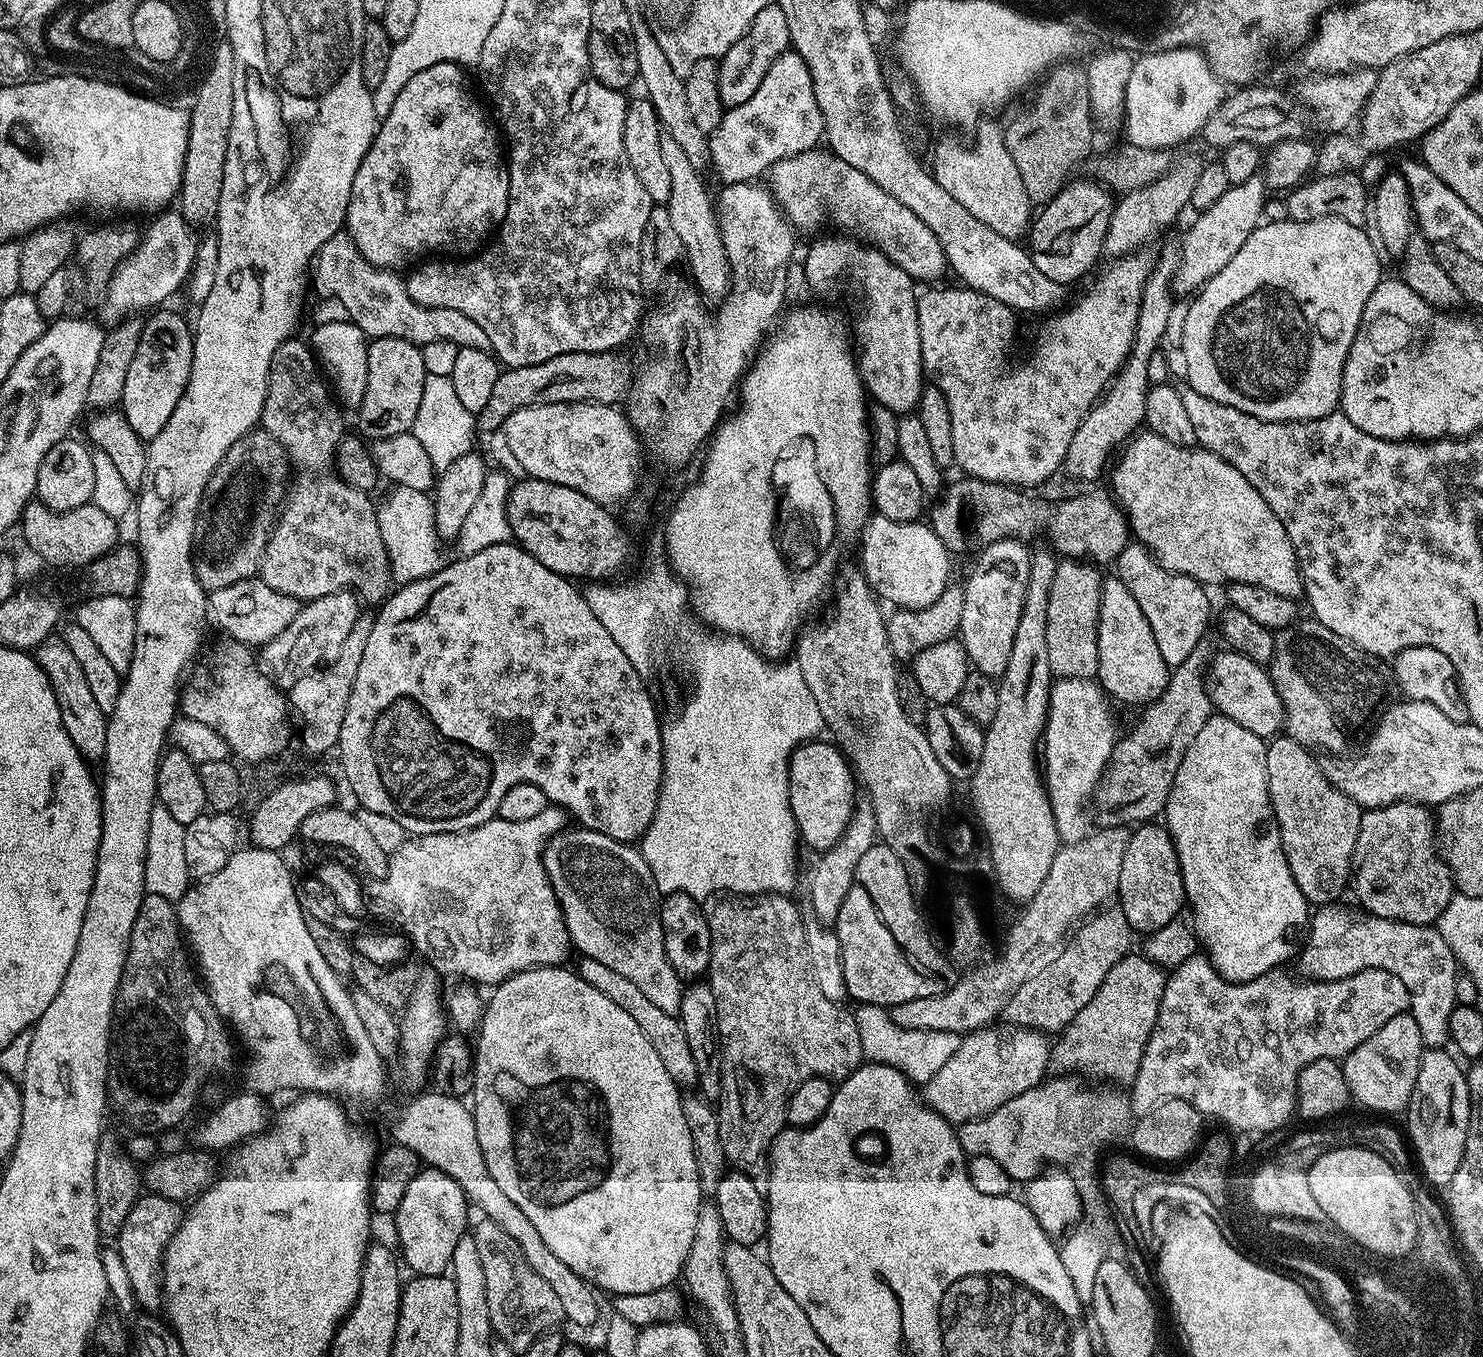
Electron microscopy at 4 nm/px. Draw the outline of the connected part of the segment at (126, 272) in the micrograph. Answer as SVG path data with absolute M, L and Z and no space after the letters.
M176 210L161 211L156 218L141 235L136 250L121 262L110 278L110 286L98 308L99 321L105 327L112 327L131 315L144 314L157 306L167 305L164 303L188 282L195 262L197 229L187 224Z

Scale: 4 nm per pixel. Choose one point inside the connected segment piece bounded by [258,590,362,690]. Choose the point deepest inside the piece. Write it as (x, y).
(314, 639)

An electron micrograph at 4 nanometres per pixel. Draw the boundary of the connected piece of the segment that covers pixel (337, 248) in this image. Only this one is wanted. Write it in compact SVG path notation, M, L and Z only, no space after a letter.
M347 231L334 234L330 242L326 242L316 251L316 258L310 265L310 280L311 276L317 294L333 296L348 311L345 312L347 319L357 324L369 338L402 338L417 346L426 342L454 342L459 348L488 348L488 339L478 322L466 318L466 314L458 314L458 310L427 308L414 302L414 298L410 298L408 293L405 277L387 268L375 268L370 262L366 262L358 246L354 246L354 242L348 237Z

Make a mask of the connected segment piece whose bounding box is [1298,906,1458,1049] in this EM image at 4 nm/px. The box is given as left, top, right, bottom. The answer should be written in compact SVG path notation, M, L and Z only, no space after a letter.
M1324 906L1320 912L1311 917L1312 929L1308 932L1308 941L1304 949L1299 949L1300 968L1305 972L1305 977L1313 981L1341 980L1347 976L1353 976L1355 972L1364 972L1368 968L1386 970L1402 982L1408 991L1408 1002L1414 1022L1418 1022L1418 1031L1422 1034L1422 1042L1425 1049L1444 1048L1449 1043L1448 1038L1448 1015L1456 1009L1454 998L1454 982L1458 975L1456 955L1450 950L1446 938L1442 938L1439 927L1426 924L1407 924L1397 920L1379 920L1376 916L1359 914L1351 916L1340 906Z

